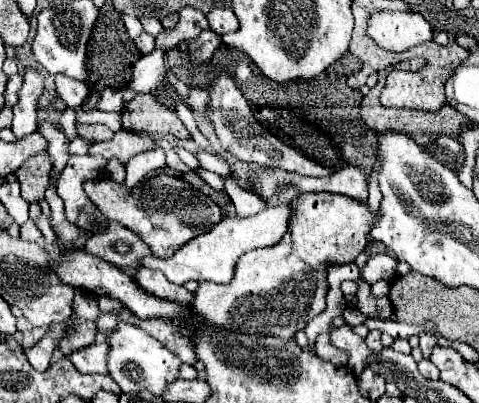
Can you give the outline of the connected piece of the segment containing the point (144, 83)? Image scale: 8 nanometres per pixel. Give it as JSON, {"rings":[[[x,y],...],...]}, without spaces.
{"rings":[[[153,50],[151,54],[139,58],[129,88],[135,94],[151,94],[157,90],[165,92],[169,88],[169,76],[161,50]]]}

